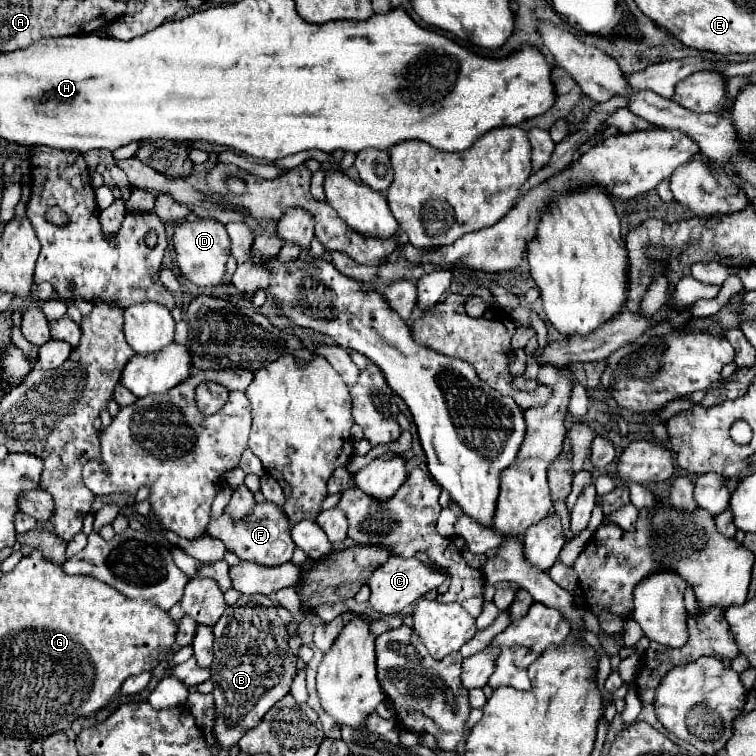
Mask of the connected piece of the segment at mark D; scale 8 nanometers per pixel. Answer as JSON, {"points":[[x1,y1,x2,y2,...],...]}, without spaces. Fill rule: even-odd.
{"points":[[198,217,194,221,184,221,174,225,174,251,176,265,182,275,198,287,220,287,222,275,226,273,226,257,230,255,230,239,226,227,216,219]]}

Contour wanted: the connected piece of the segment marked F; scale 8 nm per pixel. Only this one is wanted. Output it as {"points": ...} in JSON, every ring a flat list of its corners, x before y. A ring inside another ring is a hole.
{"points":[[272,501,254,503,250,515,238,523,236,533,232,537,232,543,226,543,226,545,242,561,256,561,256,563,270,565,270,567,290,561,294,547,296,547,292,537,290,537,290,521,284,513,284,509]]}

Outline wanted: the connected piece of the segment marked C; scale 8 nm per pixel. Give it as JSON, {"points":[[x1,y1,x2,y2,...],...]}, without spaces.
{"points":[[390,555,388,561,384,565,380,565,366,581,366,585,370,587,372,595,370,595,370,605,382,613,382,615,398,615,402,613,406,607,410,607,414,601,418,601,420,597,424,597,426,593,438,589,438,585,442,585,442,581,446,579,446,575,432,565,426,565,422,561,418,561,416,557,412,559,402,559,396,555]]}

